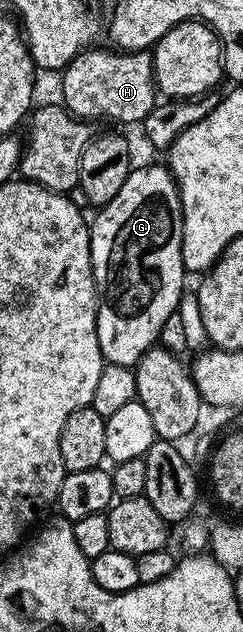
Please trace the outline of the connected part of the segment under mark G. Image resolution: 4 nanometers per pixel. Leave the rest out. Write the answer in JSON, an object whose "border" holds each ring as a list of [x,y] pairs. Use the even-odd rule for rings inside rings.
{"border":[[[166,165],[159,166],[143,166],[132,169],[130,176],[125,180],[125,184],[121,184],[121,192],[117,192],[117,196],[113,196],[113,200],[109,200],[109,204],[98,207],[99,214],[94,219],[90,219],[91,228],[91,267],[93,268],[93,276],[95,277],[95,331],[97,332],[97,344],[103,353],[104,363],[113,365],[121,365],[125,367],[134,367],[135,363],[141,360],[141,356],[146,350],[151,349],[160,341],[159,333],[163,330],[163,325],[167,321],[176,317],[180,298],[185,293],[183,287],[183,278],[185,279],[185,271],[183,269],[183,261],[181,260],[181,228],[183,227],[183,213],[181,212],[181,200],[179,199],[179,189],[175,186],[175,180],[171,176],[170,170]]]}

